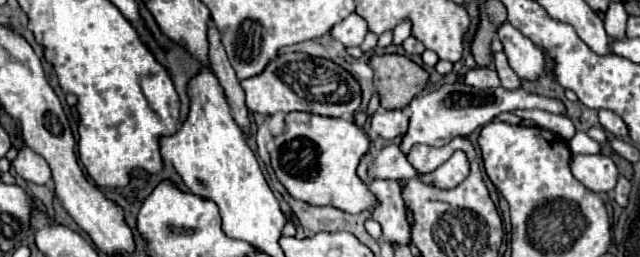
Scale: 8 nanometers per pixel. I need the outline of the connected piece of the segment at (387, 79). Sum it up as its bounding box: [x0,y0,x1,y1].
[372,55,430,109]

